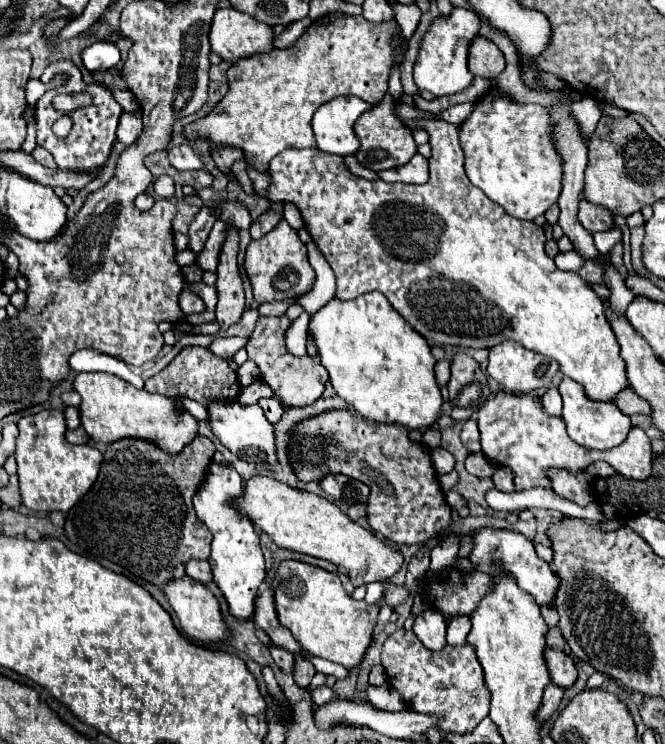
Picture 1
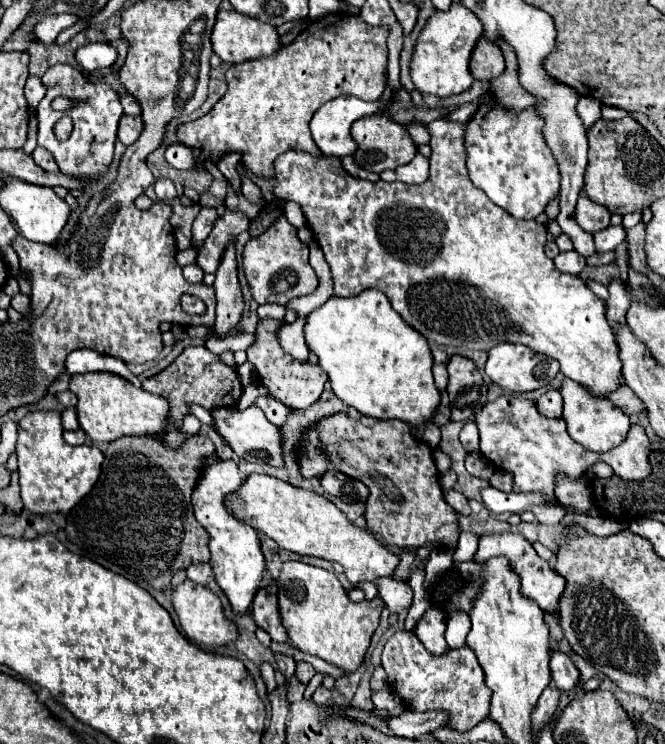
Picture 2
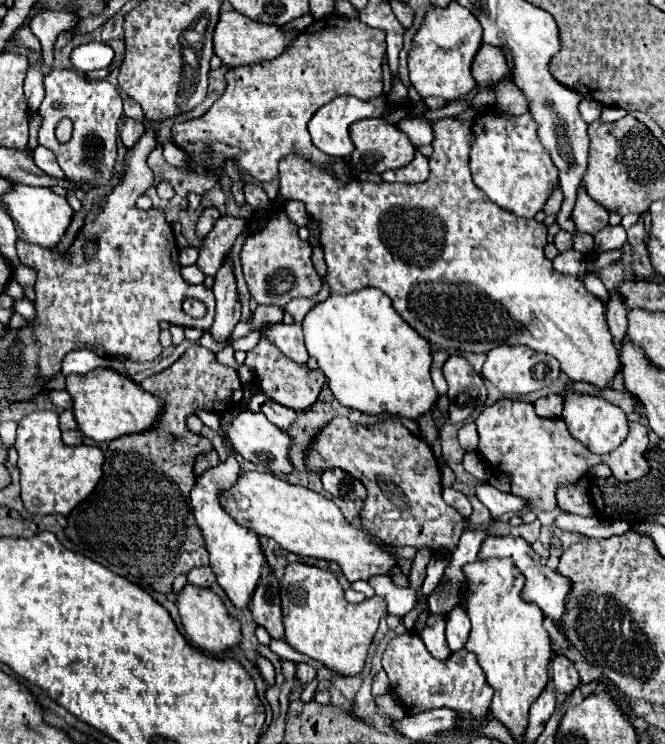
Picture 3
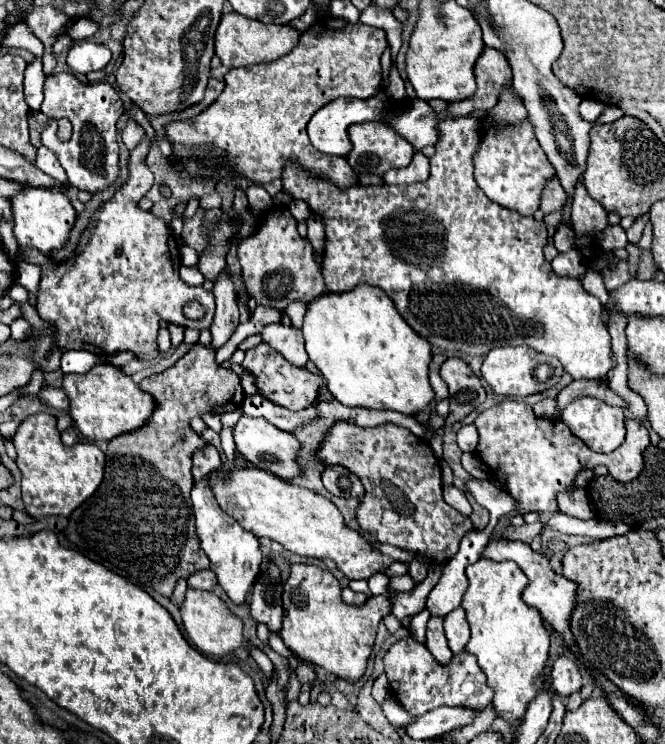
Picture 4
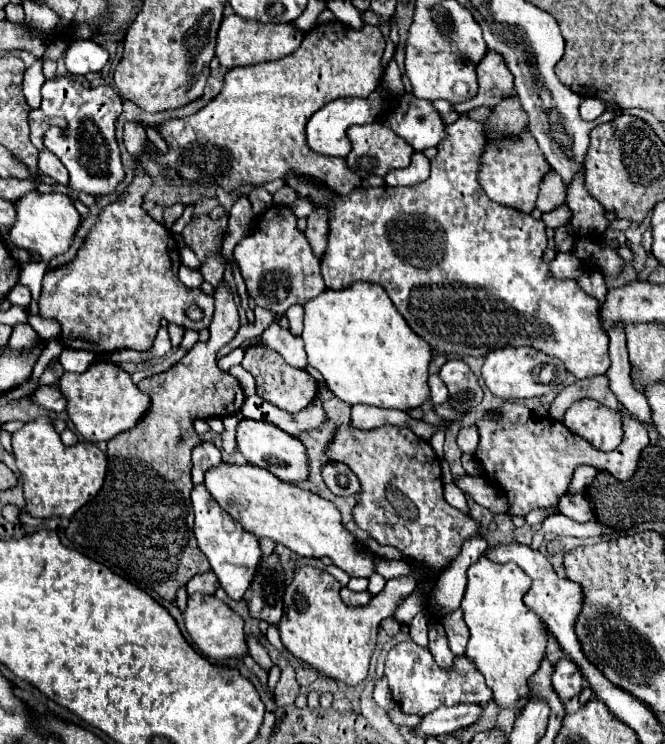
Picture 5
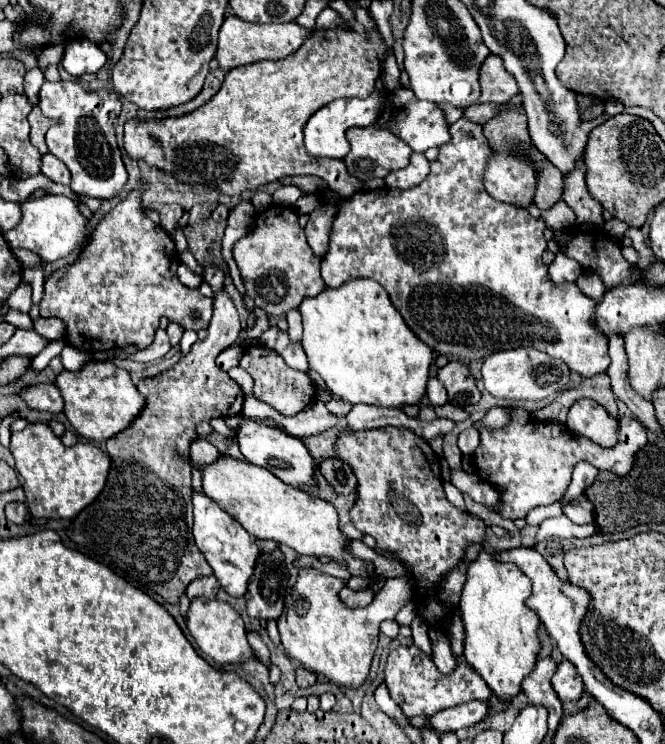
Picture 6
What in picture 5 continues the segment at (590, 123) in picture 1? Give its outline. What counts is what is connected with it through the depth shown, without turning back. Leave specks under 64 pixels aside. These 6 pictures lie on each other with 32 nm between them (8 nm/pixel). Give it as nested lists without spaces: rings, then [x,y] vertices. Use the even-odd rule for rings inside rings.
[[[584,98],[584,102],[580,104],[580,116],[582,116],[584,120],[596,120],[604,110],[606,110],[606,104],[600,102],[600,100]]]

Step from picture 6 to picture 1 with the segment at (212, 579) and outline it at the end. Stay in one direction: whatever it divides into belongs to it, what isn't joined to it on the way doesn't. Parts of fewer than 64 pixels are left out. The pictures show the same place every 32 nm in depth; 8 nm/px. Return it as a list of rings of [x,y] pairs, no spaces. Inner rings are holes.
[[[190,558],[190,562],[186,564],[186,574],[192,576],[194,580],[206,584],[212,580],[212,572],[210,572],[210,564],[206,560],[196,560],[196,558]]]

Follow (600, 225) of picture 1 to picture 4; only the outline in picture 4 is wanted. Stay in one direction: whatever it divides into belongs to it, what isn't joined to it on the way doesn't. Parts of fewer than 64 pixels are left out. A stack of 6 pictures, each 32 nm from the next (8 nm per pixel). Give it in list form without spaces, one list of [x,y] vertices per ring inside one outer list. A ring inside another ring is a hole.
[[[582,182],[576,186],[576,192],[574,192],[572,216],[574,216],[574,232],[578,236],[582,234],[596,236],[608,226],[608,212],[596,200],[590,198]]]

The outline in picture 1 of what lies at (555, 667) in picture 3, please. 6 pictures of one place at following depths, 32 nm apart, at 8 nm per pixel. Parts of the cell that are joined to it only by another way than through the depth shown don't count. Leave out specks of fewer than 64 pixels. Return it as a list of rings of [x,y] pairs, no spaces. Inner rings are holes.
[[[546,648],[544,650],[544,660],[546,660],[546,666],[548,666],[548,672],[550,672],[550,678],[556,686],[562,686],[562,688],[570,688],[576,678],[578,678],[578,670],[576,670],[576,664],[574,660],[564,654],[562,650],[554,650],[554,648]]]

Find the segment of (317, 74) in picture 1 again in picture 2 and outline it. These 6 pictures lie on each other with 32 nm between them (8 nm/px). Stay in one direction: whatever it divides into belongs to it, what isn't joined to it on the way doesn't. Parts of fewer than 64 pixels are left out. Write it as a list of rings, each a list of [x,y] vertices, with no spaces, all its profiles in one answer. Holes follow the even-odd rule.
[[[326,14],[320,20],[314,20],[306,26],[306,30],[286,48],[280,48],[276,54],[266,58],[248,60],[244,64],[234,64],[226,72],[228,90],[214,104],[214,108],[188,124],[177,129],[181,144],[202,148],[202,160],[218,160],[224,152],[240,152],[244,168],[252,170],[256,176],[272,178],[272,160],[286,150],[306,150],[312,154],[320,154],[310,132],[310,118],[314,112],[328,100],[350,94],[362,98],[366,102],[378,100],[386,88],[386,66],[388,66],[388,28],[386,26],[370,26],[360,16],[350,14]]]

